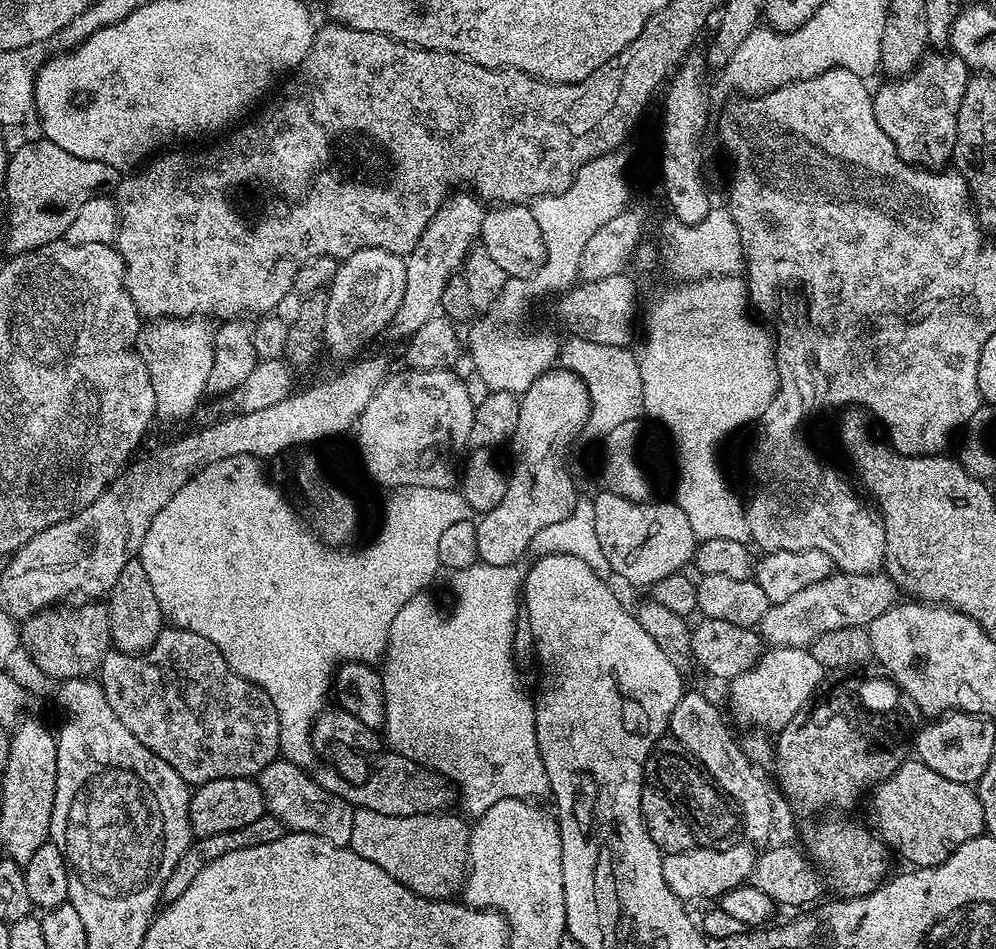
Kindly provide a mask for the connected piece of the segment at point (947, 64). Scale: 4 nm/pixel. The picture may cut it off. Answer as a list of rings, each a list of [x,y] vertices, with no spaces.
[[[932,50],[921,59],[913,72],[884,82],[888,84],[875,89],[872,97],[874,118],[907,164],[914,168],[940,170],[951,161],[958,130],[958,110],[969,75],[970,69],[960,56]]]

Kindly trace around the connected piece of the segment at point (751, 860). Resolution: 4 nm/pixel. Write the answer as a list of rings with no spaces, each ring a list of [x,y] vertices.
[[[737,842],[729,848],[701,848],[699,846],[685,852],[669,852],[664,856],[664,877],[666,886],[679,900],[712,900],[724,896],[732,888],[741,887],[749,879],[756,864],[757,853],[748,842]]]

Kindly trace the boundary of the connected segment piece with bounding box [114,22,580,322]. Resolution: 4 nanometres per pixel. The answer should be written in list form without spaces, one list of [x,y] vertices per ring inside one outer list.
[[[343,22],[331,23],[317,31],[304,61],[279,85],[280,93],[253,120],[246,121],[241,128],[233,127],[229,136],[205,148],[184,148],[181,152],[157,155],[149,168],[141,167],[136,170],[141,172],[133,171],[128,174],[133,176],[125,175],[121,179],[114,192],[120,214],[120,229],[116,231],[114,244],[124,260],[124,284],[141,317],[192,318],[200,314],[196,312],[209,312],[217,316],[217,321],[223,322],[251,317],[251,312],[268,314],[276,309],[286,293],[293,291],[295,284],[292,283],[307,260],[315,261],[322,256],[347,258],[360,248],[381,248],[383,252],[393,254],[412,252],[436,211],[455,189],[452,188],[455,184],[469,184],[473,188],[469,189],[481,201],[506,205],[528,204],[541,196],[553,196],[566,191],[570,182],[574,182],[580,167],[572,158],[548,160],[546,156],[524,156],[520,152],[522,148],[512,148],[512,144],[526,144],[526,140],[522,142],[522,138],[516,140],[516,136],[500,134],[504,130],[500,106],[504,108],[506,92],[510,94],[506,88],[522,86],[520,82],[524,82],[524,72],[519,72],[517,68],[487,68],[457,52],[422,48],[389,36],[387,32],[353,28]]]

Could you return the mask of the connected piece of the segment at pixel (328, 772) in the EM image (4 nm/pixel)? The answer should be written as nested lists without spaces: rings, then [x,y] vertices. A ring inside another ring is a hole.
[[[389,751],[387,755],[379,757],[381,760],[377,762],[376,769],[369,774],[368,780],[362,781],[361,784],[355,784],[352,780],[344,780],[343,774],[335,772],[332,768],[318,769],[317,767],[314,778],[326,790],[330,790],[336,796],[341,796],[356,808],[378,810],[378,814],[415,816],[417,814],[436,814],[447,809],[444,807],[452,800],[451,786],[453,785],[445,777],[398,752]]]

